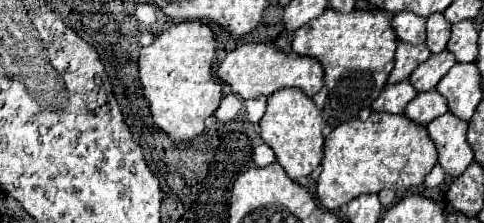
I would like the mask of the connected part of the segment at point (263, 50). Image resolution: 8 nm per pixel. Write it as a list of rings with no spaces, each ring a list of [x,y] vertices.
[[[250,42],[236,50],[232,50],[218,68],[218,78],[230,84],[232,92],[240,94],[244,100],[256,98],[256,94],[270,96],[272,92],[288,86],[296,86],[304,90],[308,96],[314,96],[324,86],[324,68],[318,58],[312,56],[298,56],[294,52],[282,52],[272,44]]]

